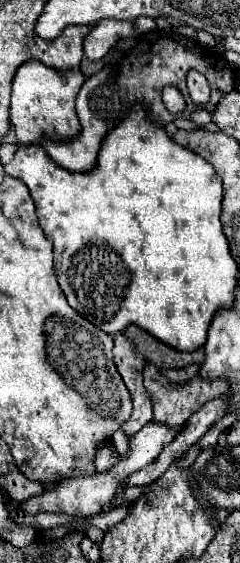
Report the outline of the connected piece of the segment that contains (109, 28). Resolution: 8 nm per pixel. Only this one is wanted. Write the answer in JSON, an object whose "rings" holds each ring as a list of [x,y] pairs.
{"rings":[[[103,19],[99,21],[93,31],[85,37],[85,57],[89,61],[99,61],[117,41],[135,37],[133,23],[129,21],[117,21],[117,19]]]}

